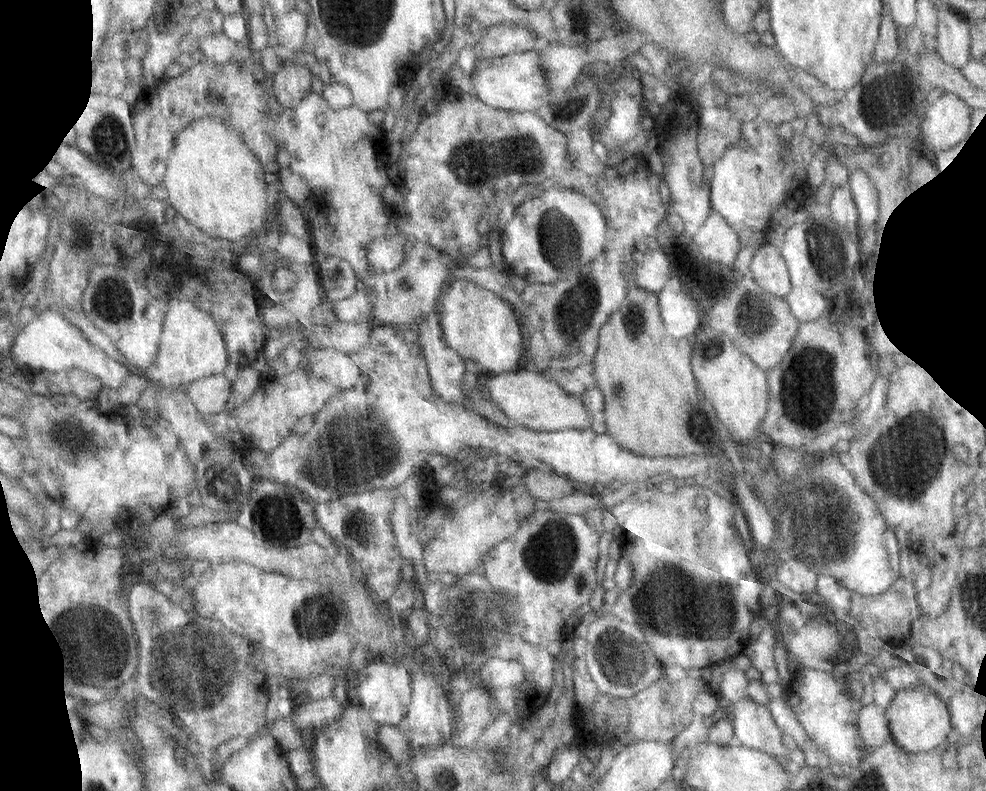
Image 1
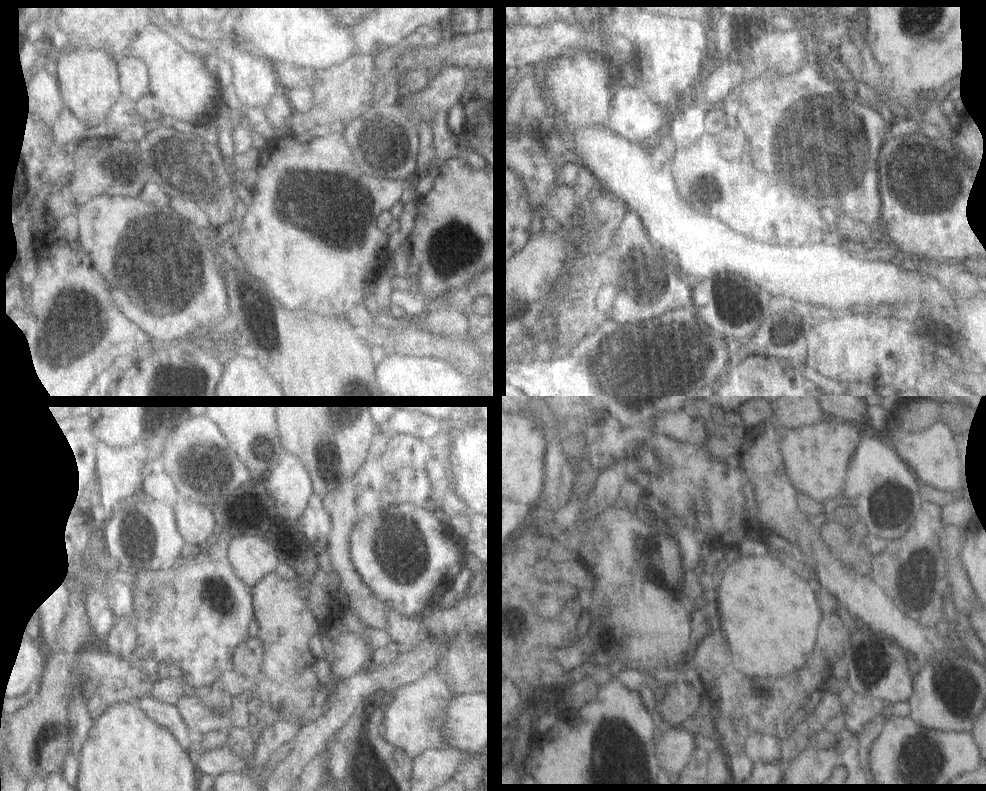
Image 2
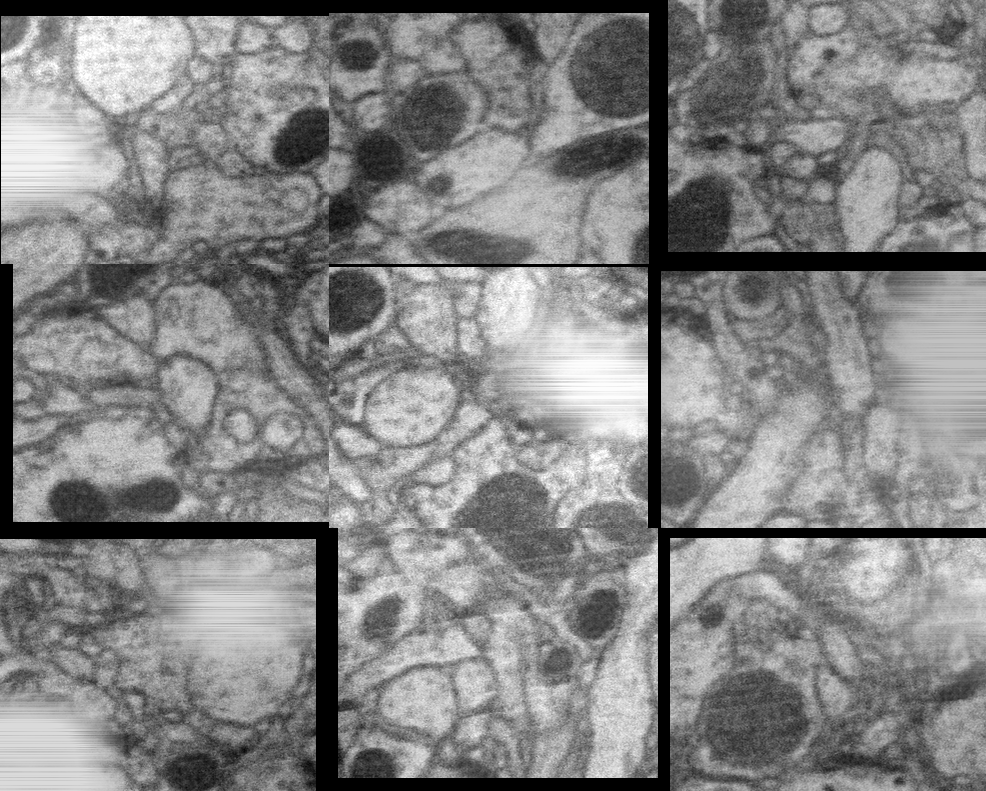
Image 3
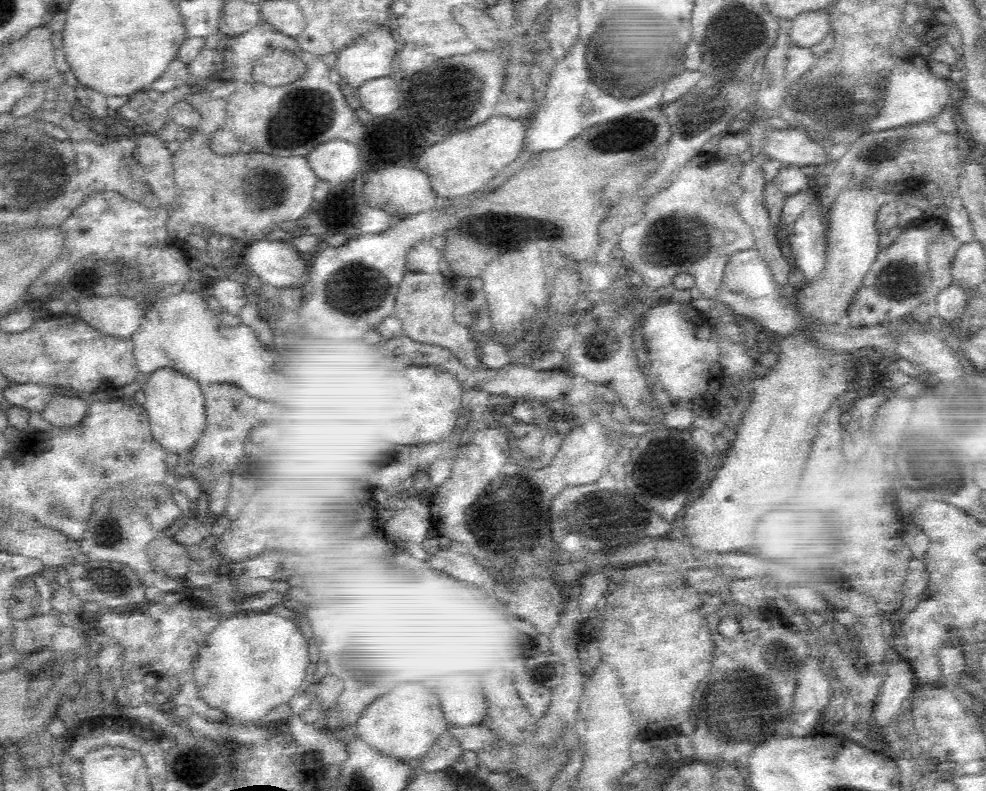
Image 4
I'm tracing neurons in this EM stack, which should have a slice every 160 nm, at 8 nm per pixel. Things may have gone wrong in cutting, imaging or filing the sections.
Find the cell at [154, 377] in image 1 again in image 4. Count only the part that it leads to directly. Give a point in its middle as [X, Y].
[403, 723]

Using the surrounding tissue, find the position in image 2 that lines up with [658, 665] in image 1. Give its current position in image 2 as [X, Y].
[349, 135]

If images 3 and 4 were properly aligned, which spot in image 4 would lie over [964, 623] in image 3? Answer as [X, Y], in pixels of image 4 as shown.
[951, 613]

